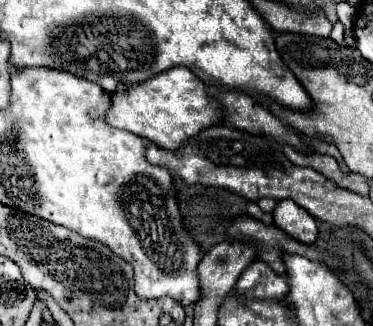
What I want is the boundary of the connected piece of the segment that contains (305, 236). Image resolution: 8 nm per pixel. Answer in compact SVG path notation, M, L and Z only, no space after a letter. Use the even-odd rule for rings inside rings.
M280 200L272 212L272 218L274 224L278 228L284 228L284 232L294 240L300 240L304 244L314 244L318 234L316 220L292 200Z

